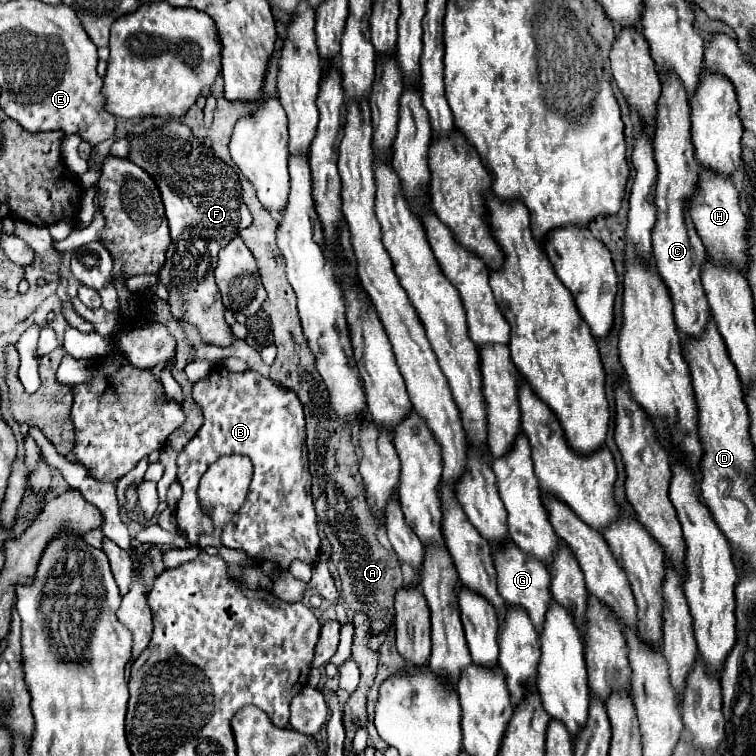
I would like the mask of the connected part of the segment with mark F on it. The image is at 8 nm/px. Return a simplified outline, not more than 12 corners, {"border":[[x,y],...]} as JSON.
{"border":[[177,118],[127,134],[163,198],[159,278],[203,342],[235,336],[213,272],[251,224],[239,176]]}

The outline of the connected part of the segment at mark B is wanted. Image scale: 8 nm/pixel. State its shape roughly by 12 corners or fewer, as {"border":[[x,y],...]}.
{"border":[[255,370],[193,384],[205,422],[177,458],[175,518],[197,544],[197,484],[253,462],[221,544],[287,570],[313,564],[305,416]]}

